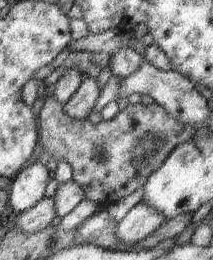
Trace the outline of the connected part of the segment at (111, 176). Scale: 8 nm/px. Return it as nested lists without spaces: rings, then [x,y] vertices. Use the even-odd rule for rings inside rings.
[[[52,92],[36,106],[38,142],[53,156],[66,159],[74,170],[73,180],[84,188],[87,199],[102,208],[127,198],[144,186],[149,176],[156,171],[169,153],[178,145],[194,138],[194,128],[171,116],[165,108],[155,102],[150,105],[129,104],[110,121],[102,120],[94,125],[89,119],[74,119],[62,112],[62,104]],[[154,137],[158,141],[155,152],[143,156],[136,163],[134,149],[143,139]]]

